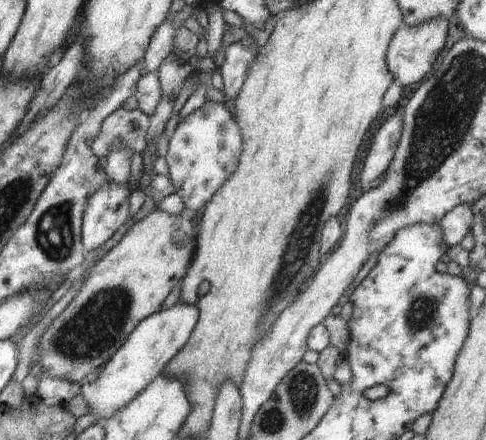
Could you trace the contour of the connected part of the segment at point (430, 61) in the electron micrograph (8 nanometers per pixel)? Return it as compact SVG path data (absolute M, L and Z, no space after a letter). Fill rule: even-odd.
M436 16L436 18L424 20L424 22L414 24L414 26L404 24L402 28L397 30L388 44L386 58L388 70L394 76L396 84L406 88L426 79L427 74L432 72L432 66L434 66L438 55L446 46L449 31L448 24L446 16Z

